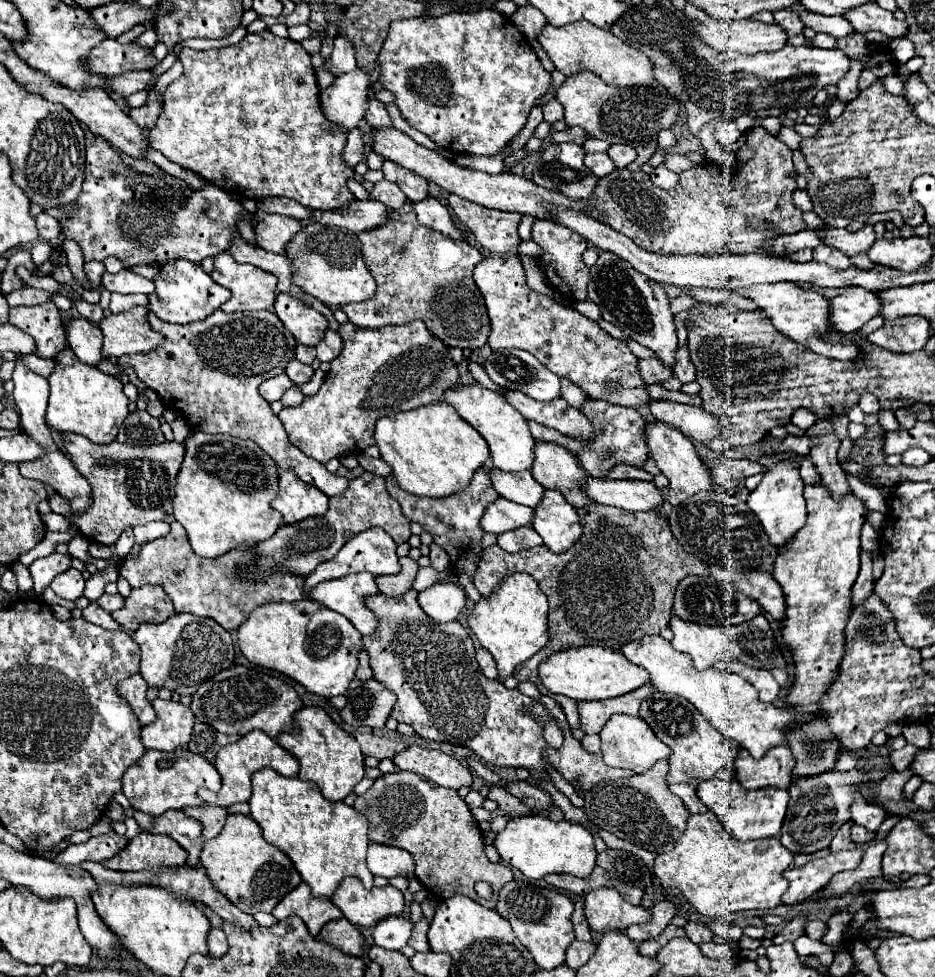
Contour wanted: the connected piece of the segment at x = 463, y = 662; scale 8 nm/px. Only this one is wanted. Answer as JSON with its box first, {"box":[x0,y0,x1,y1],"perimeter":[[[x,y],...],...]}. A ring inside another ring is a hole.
{"box":[363,590,633,792],"perimeter":[[[409,590],[399,598],[375,594],[367,596],[365,602],[379,618],[375,634],[369,638],[363,636],[363,646],[371,656],[373,676],[387,684],[397,696],[391,716],[401,724],[413,726],[421,738],[465,746],[485,764],[525,768],[537,776],[537,780],[547,776],[549,762],[575,786],[575,790],[581,792],[591,790],[601,780],[615,780],[633,774],[631,770],[605,766],[601,754],[587,752],[581,742],[573,738],[561,706],[553,698],[541,696],[541,702],[555,716],[565,734],[565,744],[559,750],[553,750],[543,740],[539,722],[527,712],[531,698],[517,688],[505,688],[499,680],[489,680],[475,660],[475,648],[467,628],[461,622],[433,622],[421,610],[415,590]]]}

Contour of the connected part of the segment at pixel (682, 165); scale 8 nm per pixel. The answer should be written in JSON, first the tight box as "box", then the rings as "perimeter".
{"box":[663,154,693,172],"perimeter":[[[667,154],[667,158],[665,158],[665,162],[663,164],[667,164],[667,168],[669,170],[673,170],[673,172],[683,172],[683,170],[687,170],[687,168],[693,168],[693,162],[689,162],[683,154]]]}

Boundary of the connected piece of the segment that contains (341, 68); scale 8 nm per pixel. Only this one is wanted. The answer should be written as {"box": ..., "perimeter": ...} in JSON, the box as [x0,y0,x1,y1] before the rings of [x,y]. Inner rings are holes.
{"box":[329,36,357,74],"perimeter":[[[337,36],[337,38],[333,40],[333,52],[331,52],[329,66],[331,66],[337,74],[349,72],[351,68],[357,66],[355,48],[353,48],[353,42],[351,42],[347,36]]]}

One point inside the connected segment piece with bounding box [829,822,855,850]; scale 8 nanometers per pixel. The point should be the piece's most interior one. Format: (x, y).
(841, 841)

